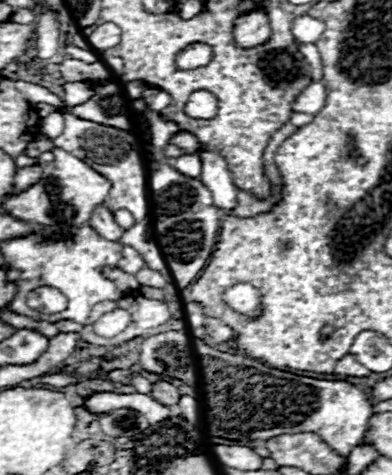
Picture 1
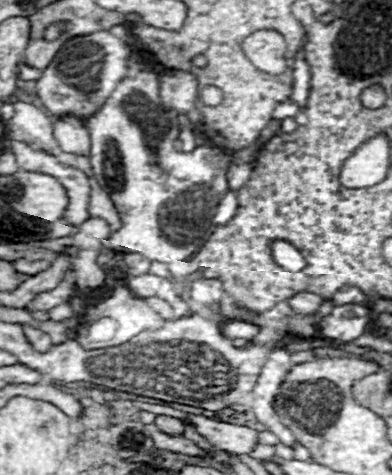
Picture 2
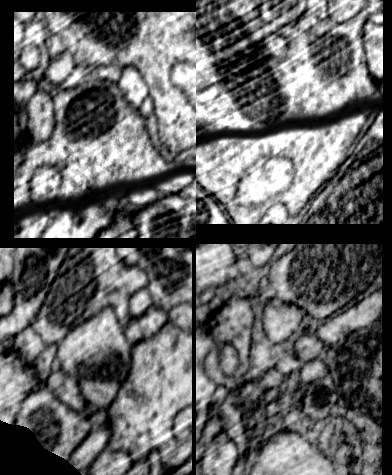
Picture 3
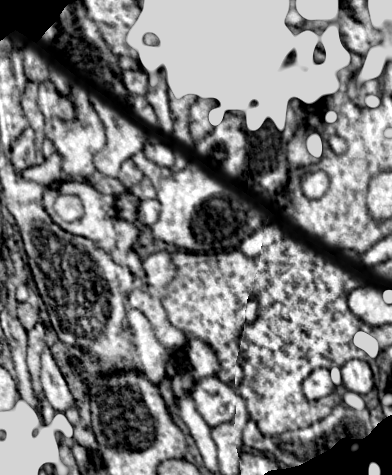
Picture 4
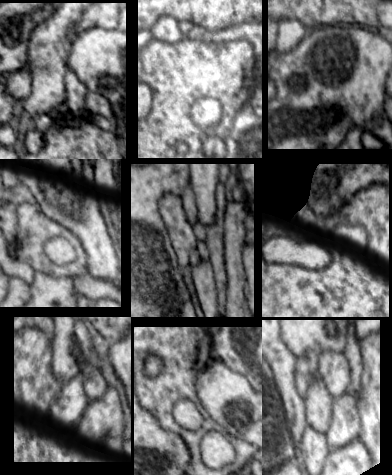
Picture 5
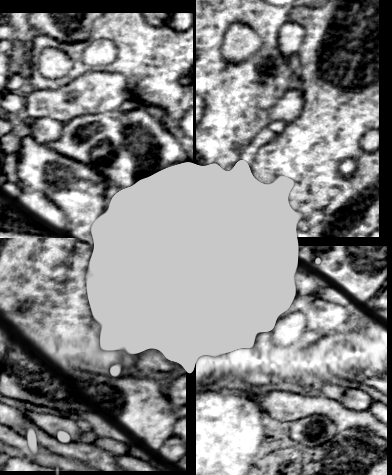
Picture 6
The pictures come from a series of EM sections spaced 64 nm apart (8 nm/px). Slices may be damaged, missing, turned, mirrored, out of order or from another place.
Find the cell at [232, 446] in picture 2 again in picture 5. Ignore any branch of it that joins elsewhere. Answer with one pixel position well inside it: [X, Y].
[203, 275]

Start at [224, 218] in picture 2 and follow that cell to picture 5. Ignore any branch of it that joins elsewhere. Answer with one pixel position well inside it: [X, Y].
[290, 32]

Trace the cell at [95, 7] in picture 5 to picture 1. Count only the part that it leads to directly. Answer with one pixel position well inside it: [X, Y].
[102, 220]

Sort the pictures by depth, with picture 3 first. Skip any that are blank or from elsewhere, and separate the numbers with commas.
3, 1, 6, 5, 4, 2

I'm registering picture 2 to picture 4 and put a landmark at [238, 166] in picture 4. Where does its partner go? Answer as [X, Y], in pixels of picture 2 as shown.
[130, 128]

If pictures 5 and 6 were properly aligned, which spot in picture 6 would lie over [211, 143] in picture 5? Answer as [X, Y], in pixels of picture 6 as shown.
[173, 111]

